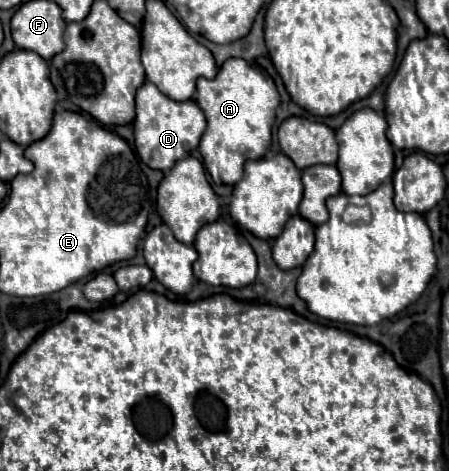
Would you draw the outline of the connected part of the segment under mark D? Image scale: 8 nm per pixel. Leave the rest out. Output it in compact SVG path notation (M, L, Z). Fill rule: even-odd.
M149 81L143 87L139 87L135 101L137 101L137 117L133 121L135 149L143 163L147 163L151 169L169 171L175 165L175 161L187 157L191 151L197 149L207 121L195 101L173 101L165 97Z

